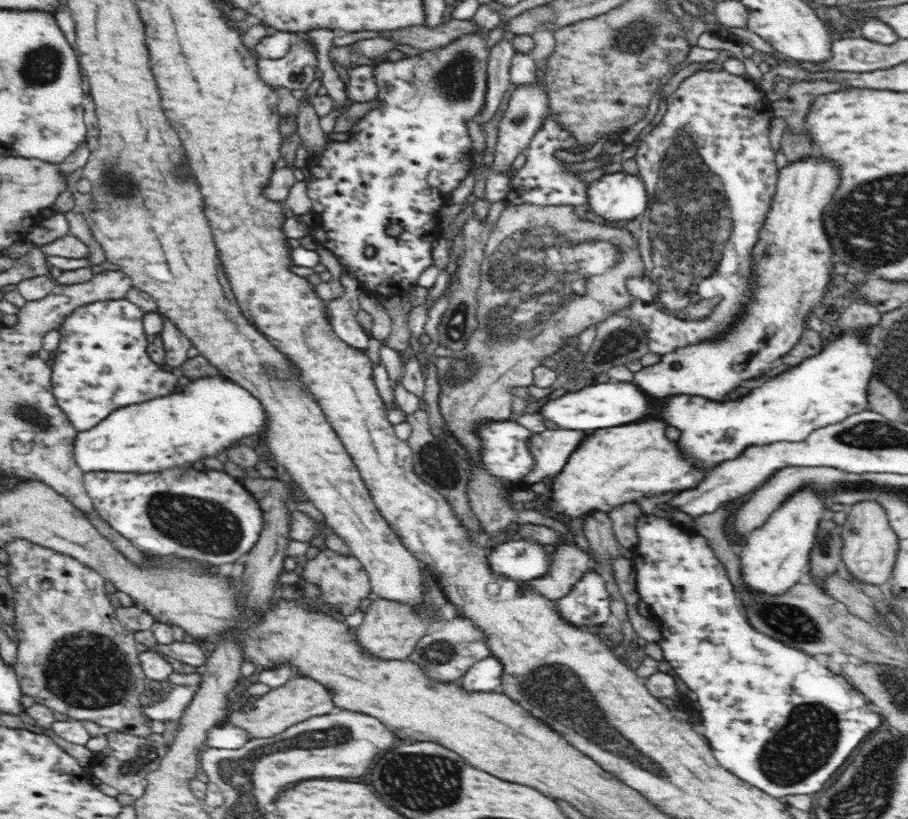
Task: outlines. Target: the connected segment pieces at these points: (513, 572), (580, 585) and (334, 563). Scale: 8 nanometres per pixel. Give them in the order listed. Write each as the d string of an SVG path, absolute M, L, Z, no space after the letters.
M524 539L500 544L486 557L494 573L520 582L540 578L551 563L551 555L544 551L544 546Z
M590 569L576 582L570 593L556 601L556 607L566 621L584 628L599 626L608 620L611 600L606 581Z
M323 548L310 559L299 574L301 583L316 584L320 590L320 600L328 602L330 606L338 610L338 614L350 616L360 606L360 600L368 598L371 592L371 582L363 567L363 564L352 555L340 555L331 549Z

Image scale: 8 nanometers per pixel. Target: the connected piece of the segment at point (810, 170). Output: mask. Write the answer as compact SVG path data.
M802 158L790 162L779 170L776 180L776 193L770 204L770 212L766 214L766 222L758 232L758 242L750 252L752 257L752 278L750 278L750 298L748 304L738 314L738 320L724 332L724 336L710 344L690 344L684 348L676 348L674 352L661 355L660 364L650 368L642 368L636 372L634 382L648 396L658 402L664 402L672 394L690 394L704 396L710 400L726 400L726 394L738 388L744 380L758 378L766 372L768 364L780 356L784 356L800 340L804 325L808 322L808 314L816 310L820 301L827 302L822 296L828 292L826 287L831 276L832 246L822 226L822 210L830 202L834 190L838 188L838 170L820 160L820 158Z

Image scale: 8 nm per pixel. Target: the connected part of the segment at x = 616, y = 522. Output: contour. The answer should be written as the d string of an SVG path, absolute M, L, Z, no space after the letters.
M628 502L622 506L616 506L609 517L613 524L613 532L620 546L634 551L638 544L638 533L636 533L637 520L642 515L638 504Z

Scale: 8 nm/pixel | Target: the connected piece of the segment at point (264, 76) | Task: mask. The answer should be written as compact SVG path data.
M300 39L290 45L283 58L260 58L258 67L260 79L276 92L278 87L307 91L309 84L316 79L316 69L319 68L317 50L310 41Z

